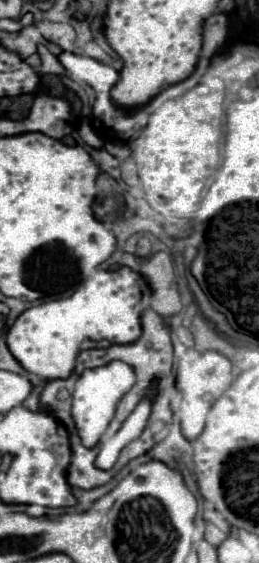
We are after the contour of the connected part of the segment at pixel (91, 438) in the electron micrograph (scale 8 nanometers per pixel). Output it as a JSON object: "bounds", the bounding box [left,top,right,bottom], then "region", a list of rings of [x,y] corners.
{"bounds":[72,361,134,447],"region":[[[110,361],[108,365],[96,367],[96,369],[86,369],[74,387],[74,403],[72,403],[72,419],[76,423],[76,429],[80,433],[80,439],[86,447],[94,447],[102,433],[108,429],[114,413],[116,413],[116,403],[132,389],[134,385],[134,369],[126,365],[124,361]]]}

